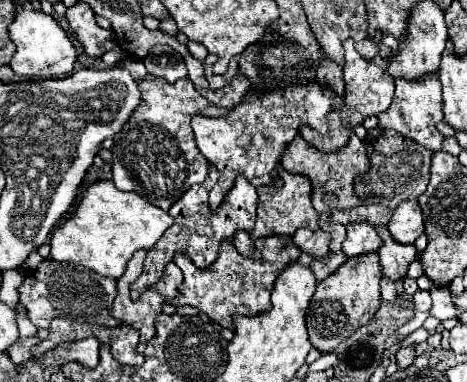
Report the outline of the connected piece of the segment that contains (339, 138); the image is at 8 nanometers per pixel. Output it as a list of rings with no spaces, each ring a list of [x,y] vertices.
[[[347,39],[345,41],[345,103],[339,111],[331,113],[329,119],[329,133],[327,135],[319,135],[317,131],[313,131],[311,127],[301,127],[301,135],[305,141],[309,141],[315,149],[319,151],[339,151],[347,145],[351,133],[355,131],[357,125],[363,125],[363,121],[371,115],[381,113],[383,109],[387,109],[391,105],[393,99],[393,89],[395,89],[395,81],[391,77],[385,75],[385,69],[389,65],[389,55],[391,51],[387,47],[381,47],[379,53],[375,55],[375,59],[367,61],[363,59],[355,47],[353,41]]]

